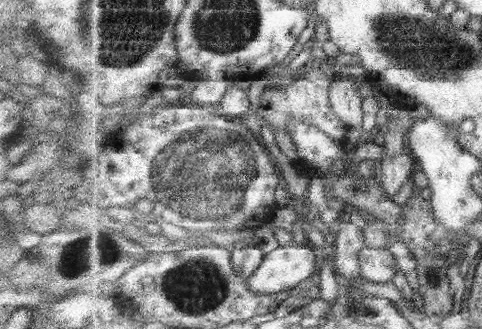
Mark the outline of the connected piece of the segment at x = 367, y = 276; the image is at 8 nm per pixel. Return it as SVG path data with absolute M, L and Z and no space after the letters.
M366 247L359 251L359 263L363 279L375 283L392 282L399 270L393 253L379 248Z

